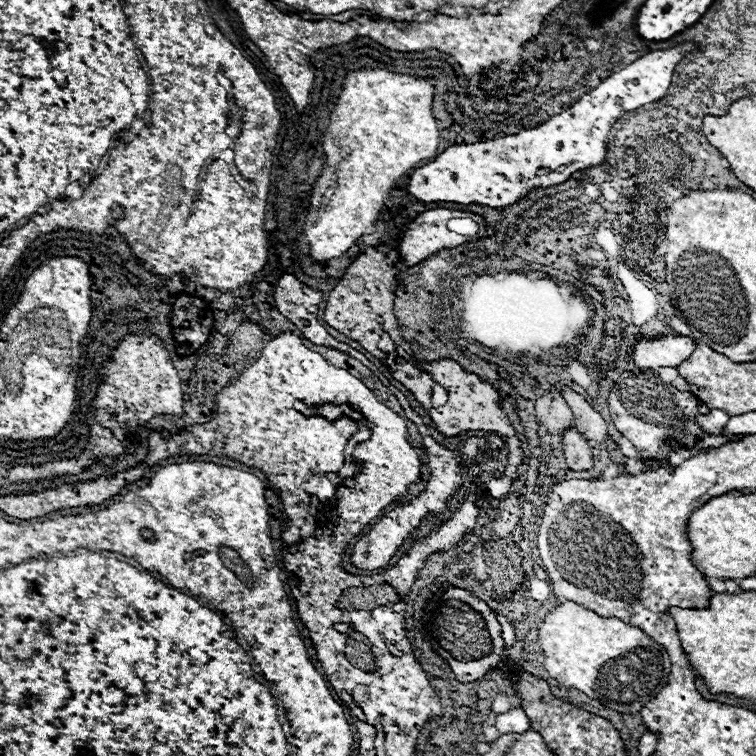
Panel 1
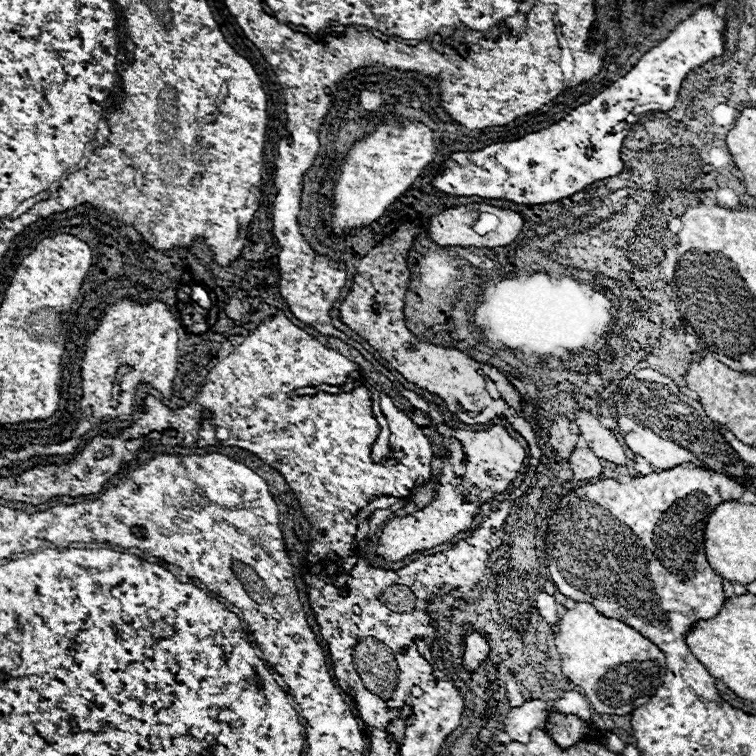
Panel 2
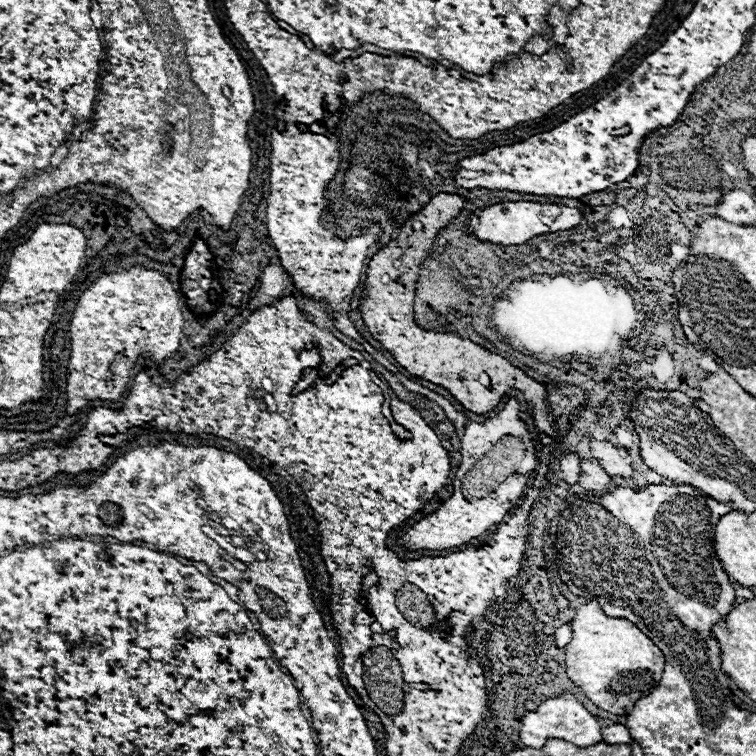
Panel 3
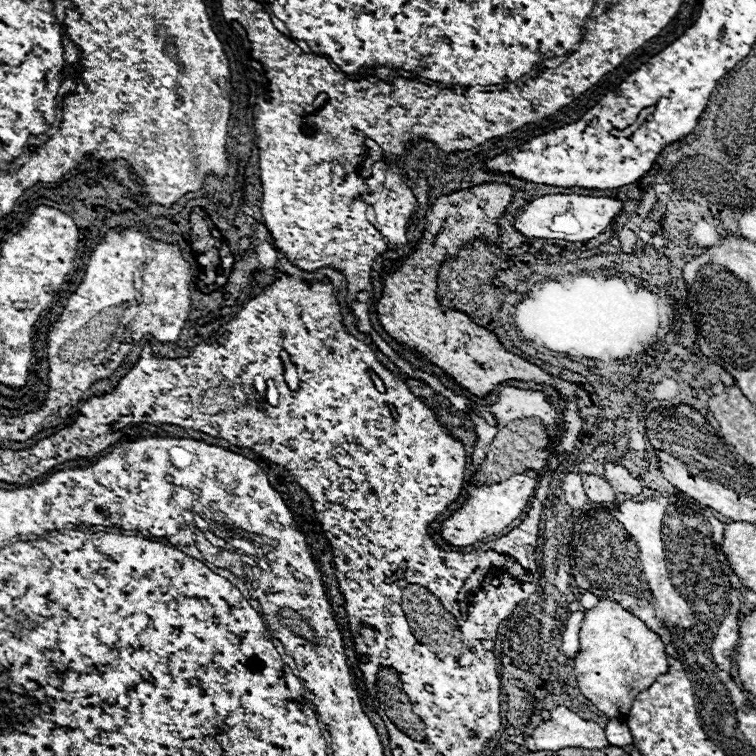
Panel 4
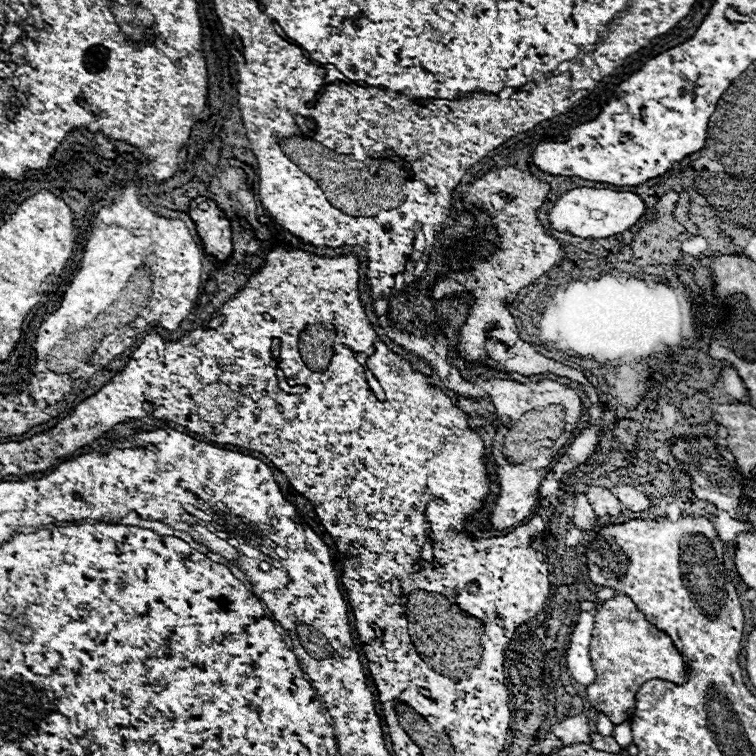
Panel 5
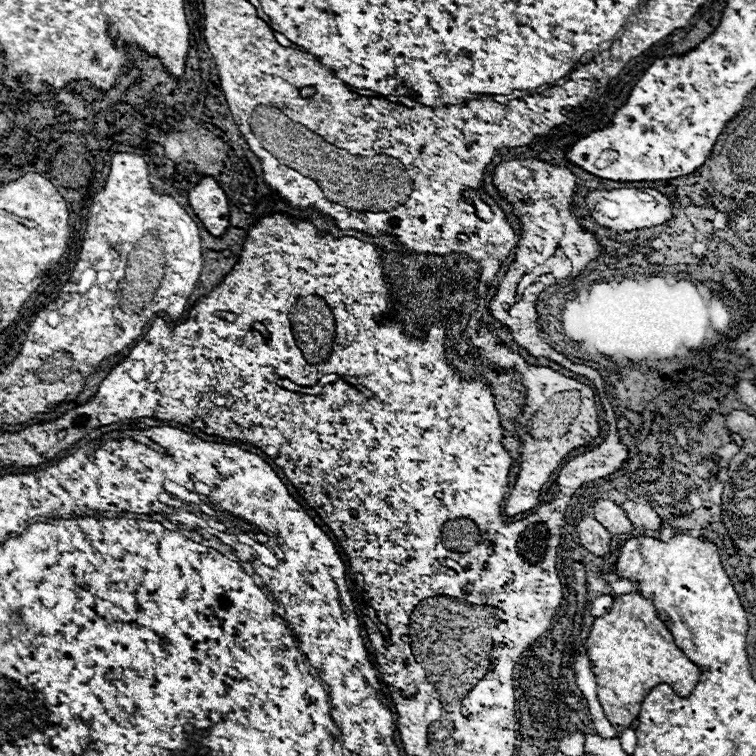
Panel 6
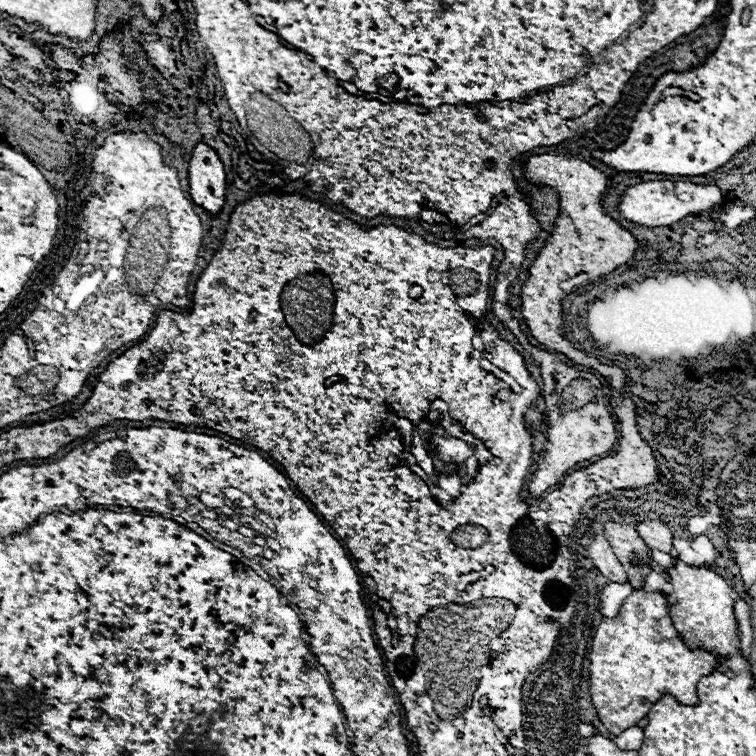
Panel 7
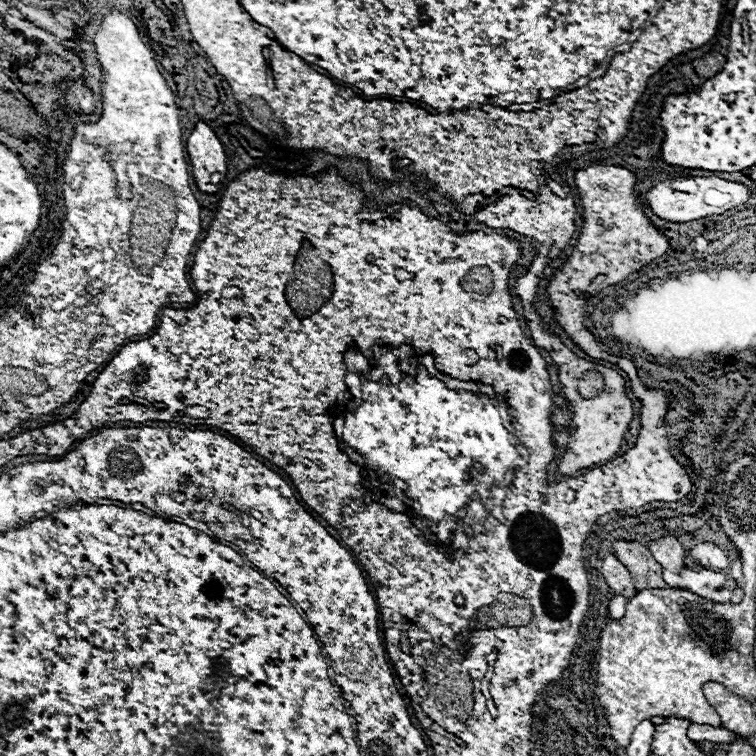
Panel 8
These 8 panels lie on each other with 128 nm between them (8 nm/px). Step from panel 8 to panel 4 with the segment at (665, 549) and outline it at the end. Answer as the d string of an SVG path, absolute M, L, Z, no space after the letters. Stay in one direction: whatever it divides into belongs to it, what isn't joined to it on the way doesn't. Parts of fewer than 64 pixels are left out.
M610 462L604 466L604 470L606 470L604 476L612 484L616 494L626 494L626 496L640 496L642 494L640 482L634 476L630 476L630 472L624 466Z

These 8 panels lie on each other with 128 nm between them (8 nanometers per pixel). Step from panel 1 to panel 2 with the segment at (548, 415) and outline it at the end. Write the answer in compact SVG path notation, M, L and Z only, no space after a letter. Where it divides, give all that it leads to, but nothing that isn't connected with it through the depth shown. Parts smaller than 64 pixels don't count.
M558 416L558 418L554 420L554 424L552 424L552 428L550 428L550 442L552 442L552 446L556 448L558 456L568 462L570 454L574 452L574 448L576 448L576 444L578 444L578 434L574 434L574 432L570 430L570 420L566 420L566 418L562 418L562 416Z

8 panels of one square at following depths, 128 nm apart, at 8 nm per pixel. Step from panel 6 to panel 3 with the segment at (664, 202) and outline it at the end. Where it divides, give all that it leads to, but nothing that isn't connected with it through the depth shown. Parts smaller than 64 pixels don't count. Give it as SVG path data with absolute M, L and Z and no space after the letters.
M506 202L494 204L478 210L472 216L472 232L480 240L492 240L504 246L524 244L538 234L552 234L558 230L572 230L584 222L584 210L574 206L558 206L558 204L540 204L540 202Z

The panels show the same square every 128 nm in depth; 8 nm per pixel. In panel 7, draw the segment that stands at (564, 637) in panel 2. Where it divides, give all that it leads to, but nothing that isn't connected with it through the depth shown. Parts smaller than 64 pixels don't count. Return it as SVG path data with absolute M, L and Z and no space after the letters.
M634 590L624 600L620 614L616 618L604 618L598 626L590 660L596 660L596 668L590 674L594 708L610 734L622 734L626 728L636 726L664 694L674 696L686 706L700 704L696 682L714 672L718 654L702 646L692 650L684 644L670 618L664 592Z

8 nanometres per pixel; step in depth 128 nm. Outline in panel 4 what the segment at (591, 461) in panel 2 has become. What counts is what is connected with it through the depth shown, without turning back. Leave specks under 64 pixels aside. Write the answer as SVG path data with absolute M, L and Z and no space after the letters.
M582 474L582 482L584 482L584 490L590 502L594 504L614 504L616 502L616 494L604 478Z

